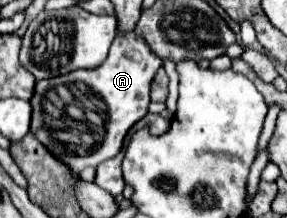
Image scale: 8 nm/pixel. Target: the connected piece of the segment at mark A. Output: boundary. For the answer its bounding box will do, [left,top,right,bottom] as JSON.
[30,33,162,175]

